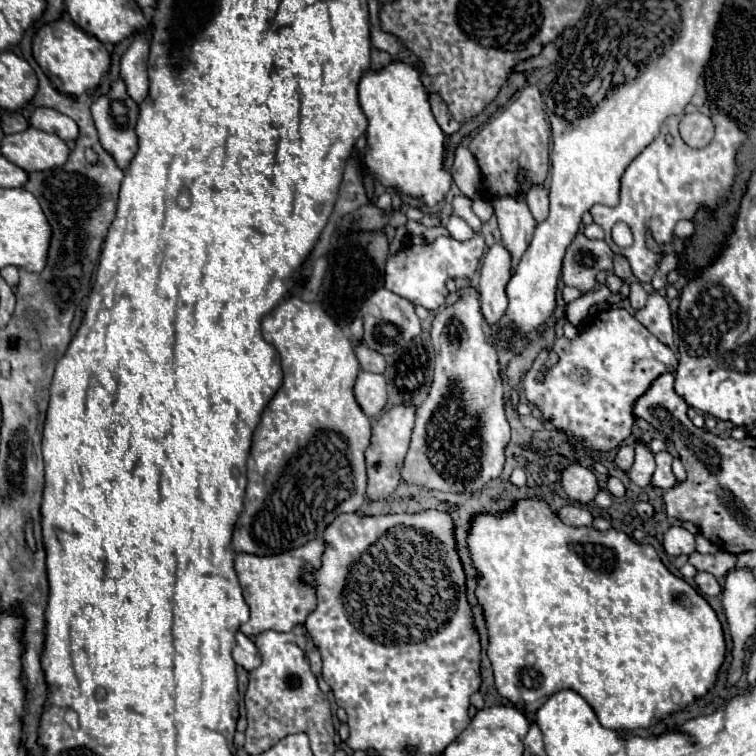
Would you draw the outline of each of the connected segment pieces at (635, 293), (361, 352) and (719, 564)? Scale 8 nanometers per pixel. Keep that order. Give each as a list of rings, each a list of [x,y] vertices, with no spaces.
[[[638,282],[630,284],[630,296],[628,298],[630,298],[630,304],[632,304],[634,310],[638,310],[638,308],[642,308],[646,304],[646,292]]]
[[[364,342],[354,344],[354,352],[358,356],[358,362],[360,362],[360,368],[362,370],[368,370],[368,372],[384,372],[384,356],[380,352],[374,352]]]
[[[716,552],[716,554],[690,554],[688,556],[688,564],[692,564],[696,570],[702,570],[702,572],[708,572],[708,574],[714,574],[716,578],[728,574],[728,570],[734,566],[736,562],[736,556],[732,554],[724,554],[724,552]]]

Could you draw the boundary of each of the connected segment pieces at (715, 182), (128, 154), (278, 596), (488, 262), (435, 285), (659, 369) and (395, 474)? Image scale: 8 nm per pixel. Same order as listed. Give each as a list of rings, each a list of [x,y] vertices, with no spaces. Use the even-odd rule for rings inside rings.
[[[688,106],[686,112],[704,112],[716,126],[714,140],[704,148],[698,148],[698,150],[690,148],[678,134],[678,122],[682,116],[670,116],[662,126],[662,134],[652,144],[648,144],[626,168],[622,176],[620,204],[614,208],[608,208],[608,206],[590,208],[594,222],[600,224],[606,232],[604,240],[608,242],[608,246],[616,254],[624,254],[628,258],[632,272],[640,282],[650,282],[662,260],[662,254],[646,248],[648,232],[652,234],[658,246],[672,244],[674,228],[678,220],[692,218],[700,208],[714,210],[720,204],[724,204],[732,194],[732,186],[736,178],[736,152],[746,142],[746,134],[734,124],[734,120],[730,120],[730,116],[720,114],[714,108]],[[666,134],[672,134],[674,138],[672,144],[666,144],[664,140]],[[616,222],[626,222],[630,226],[634,234],[634,244],[630,248],[620,248],[612,242],[610,228]]]
[[[116,78],[110,84],[108,94],[102,94],[92,104],[92,118],[94,118],[96,130],[100,134],[100,142],[114,156],[114,160],[120,168],[124,168],[132,160],[134,152],[138,150],[138,140],[136,140],[136,132],[134,132],[136,116],[138,116],[138,104],[128,96],[128,90],[126,90],[126,84],[122,78]]]
[[[322,540],[306,542],[300,548],[276,554],[276,556],[256,556],[256,554],[236,554],[234,568],[244,590],[244,600],[250,606],[250,620],[240,626],[240,632],[254,638],[264,630],[288,632],[294,624],[304,624],[306,616],[316,604],[314,588],[300,580],[302,570],[314,570],[320,564]]]
[[[502,242],[490,246],[486,256],[482,258],[480,284],[478,284],[482,314],[490,324],[498,322],[506,312],[508,300],[504,288],[510,280],[510,268],[512,268],[510,250]]]
[[[476,234],[474,238],[460,242],[452,236],[438,236],[432,244],[420,244],[420,246],[404,246],[386,262],[386,276],[384,286],[392,292],[398,292],[400,296],[406,296],[412,304],[420,304],[428,310],[438,310],[444,306],[444,300],[448,296],[446,282],[450,278],[472,278],[480,258],[484,254],[484,238]]]
[[[608,308],[598,314],[594,314],[590,330],[580,332],[576,340],[556,338],[554,340],[554,352],[558,354],[558,362],[546,370],[544,378],[538,380],[538,372],[548,360],[548,352],[542,350],[530,370],[524,378],[524,390],[530,404],[540,408],[542,418],[554,422],[560,430],[564,430],[570,436],[570,442],[584,442],[590,450],[612,450],[618,448],[632,430],[634,414],[632,404],[646,388],[652,384],[654,378],[658,378],[662,372],[674,372],[678,366],[678,356],[662,344],[654,334],[650,334],[634,316],[624,308]]]
[[[396,406],[390,408],[388,414],[384,414],[376,424],[372,426],[372,440],[366,450],[366,464],[368,464],[368,490],[366,496],[372,502],[388,498],[400,480],[400,468],[404,464],[404,456],[408,452],[410,434],[414,426],[414,408],[410,406]]]

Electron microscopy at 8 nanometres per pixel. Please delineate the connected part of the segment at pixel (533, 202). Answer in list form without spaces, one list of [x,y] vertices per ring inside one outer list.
[[[534,184],[530,192],[526,194],[526,202],[530,204],[530,212],[536,218],[536,222],[542,222],[548,212],[548,186],[546,184]]]

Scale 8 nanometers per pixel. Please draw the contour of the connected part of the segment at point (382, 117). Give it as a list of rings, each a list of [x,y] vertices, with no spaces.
[[[392,60],[380,70],[368,68],[358,84],[358,96],[368,118],[368,146],[364,154],[368,170],[382,180],[384,186],[420,196],[430,206],[440,202],[450,190],[452,176],[442,170],[444,132],[434,120],[428,92],[416,68],[400,60]]]

